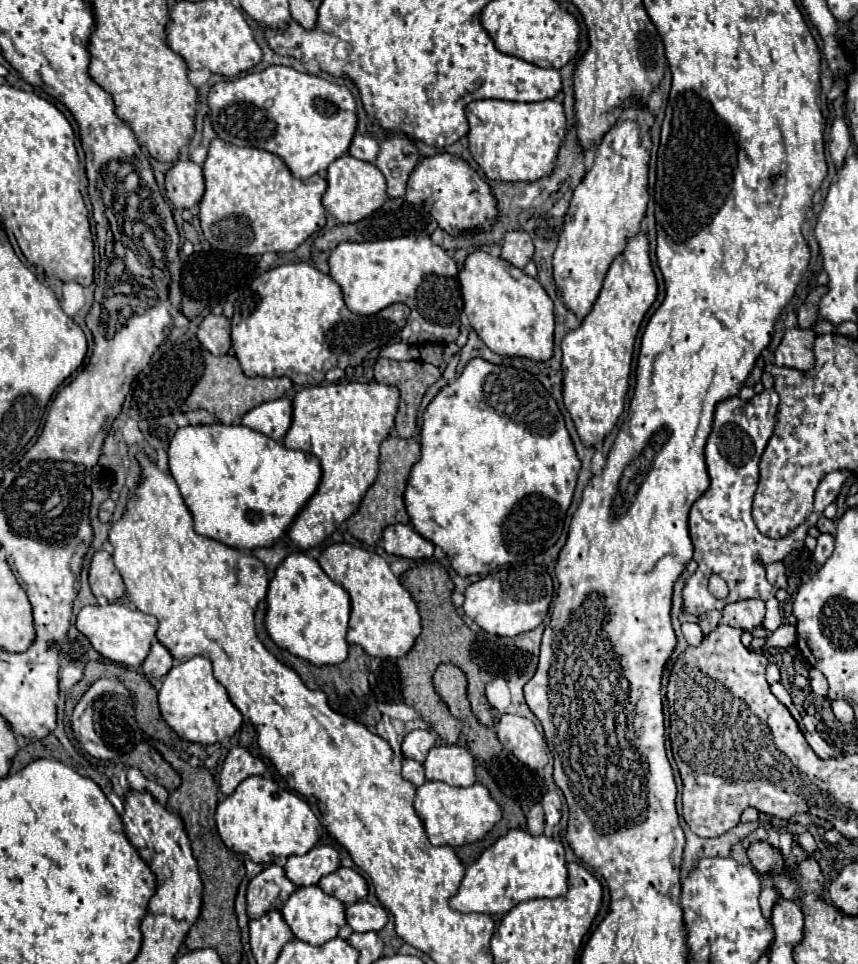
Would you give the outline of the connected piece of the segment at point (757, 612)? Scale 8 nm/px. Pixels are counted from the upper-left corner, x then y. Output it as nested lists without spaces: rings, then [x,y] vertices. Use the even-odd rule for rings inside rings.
[[[746,599],[740,603],[728,603],[722,609],[720,623],[730,625],[730,627],[738,627],[744,631],[752,631],[754,627],[762,625],[764,613],[766,613],[766,607],[764,607],[764,601],[760,601],[760,599]]]

